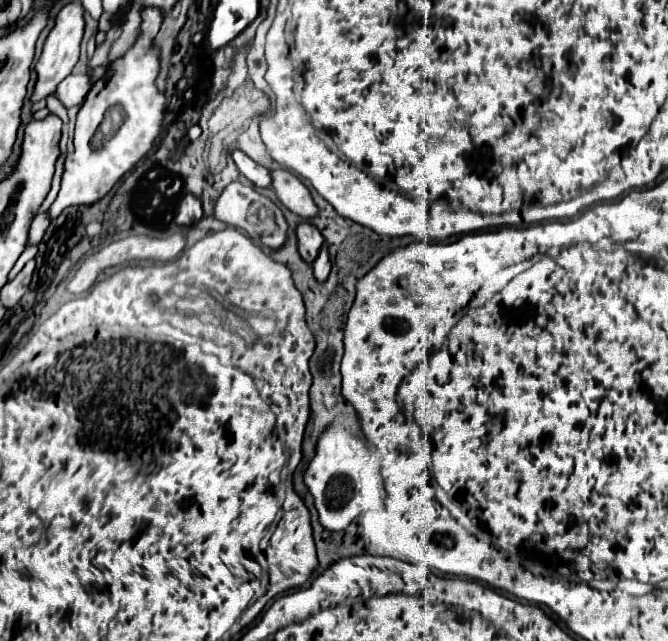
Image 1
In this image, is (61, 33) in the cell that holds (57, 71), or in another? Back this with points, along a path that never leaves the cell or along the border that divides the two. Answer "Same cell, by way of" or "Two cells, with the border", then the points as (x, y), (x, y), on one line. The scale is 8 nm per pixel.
Same cell, by way of (60, 52)

